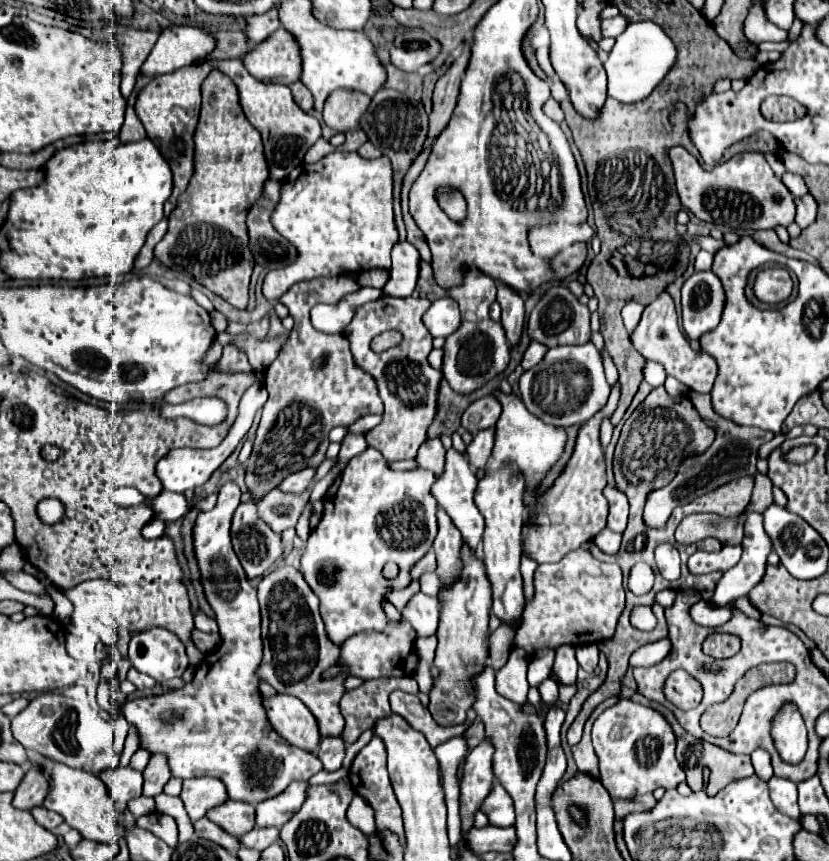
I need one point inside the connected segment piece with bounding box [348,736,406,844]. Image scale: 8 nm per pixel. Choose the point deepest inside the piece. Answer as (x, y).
(368, 775)

